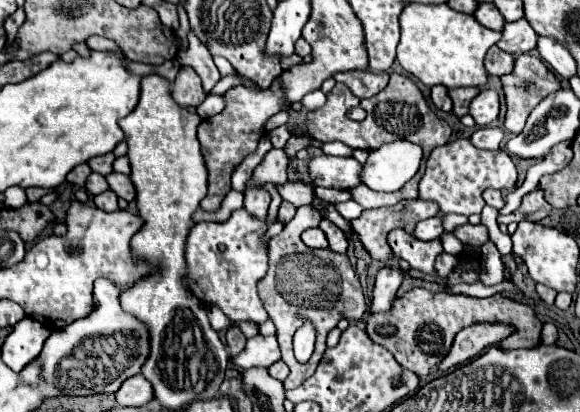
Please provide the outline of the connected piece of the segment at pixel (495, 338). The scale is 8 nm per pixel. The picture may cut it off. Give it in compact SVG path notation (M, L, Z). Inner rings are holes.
M482 322L482 324L474 324L474 326L464 328L464 330L460 330L456 334L450 352L438 364L438 370L440 372L448 372L454 366L470 362L478 354L482 354L486 348L496 346L498 342L502 342L510 334L512 334L512 330L506 324L488 324L488 322Z

